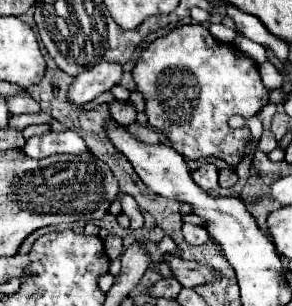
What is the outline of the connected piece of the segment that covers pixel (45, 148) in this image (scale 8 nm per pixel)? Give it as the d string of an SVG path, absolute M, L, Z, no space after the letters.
M67 129L63 133L45 133L41 137L31 137L23 151L33 159L43 159L59 153L83 155L83 151L87 151L87 145L75 131Z

